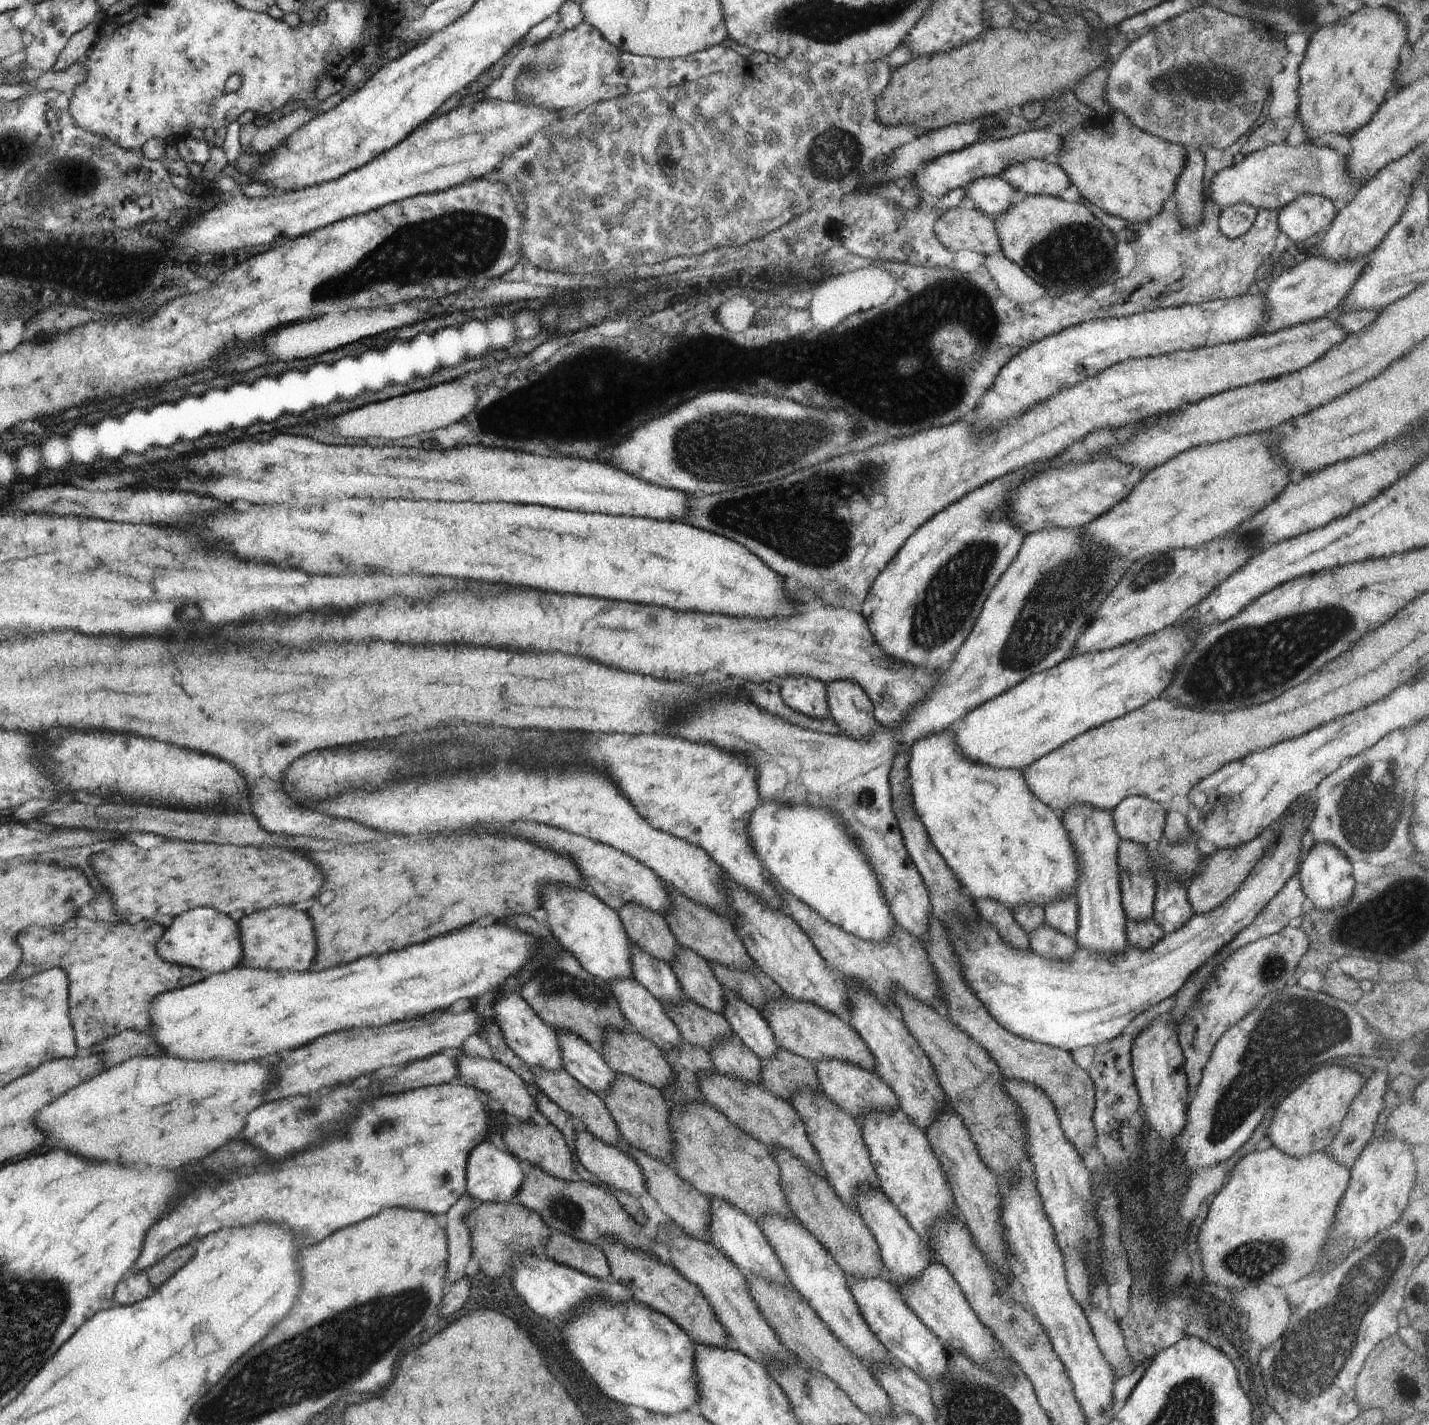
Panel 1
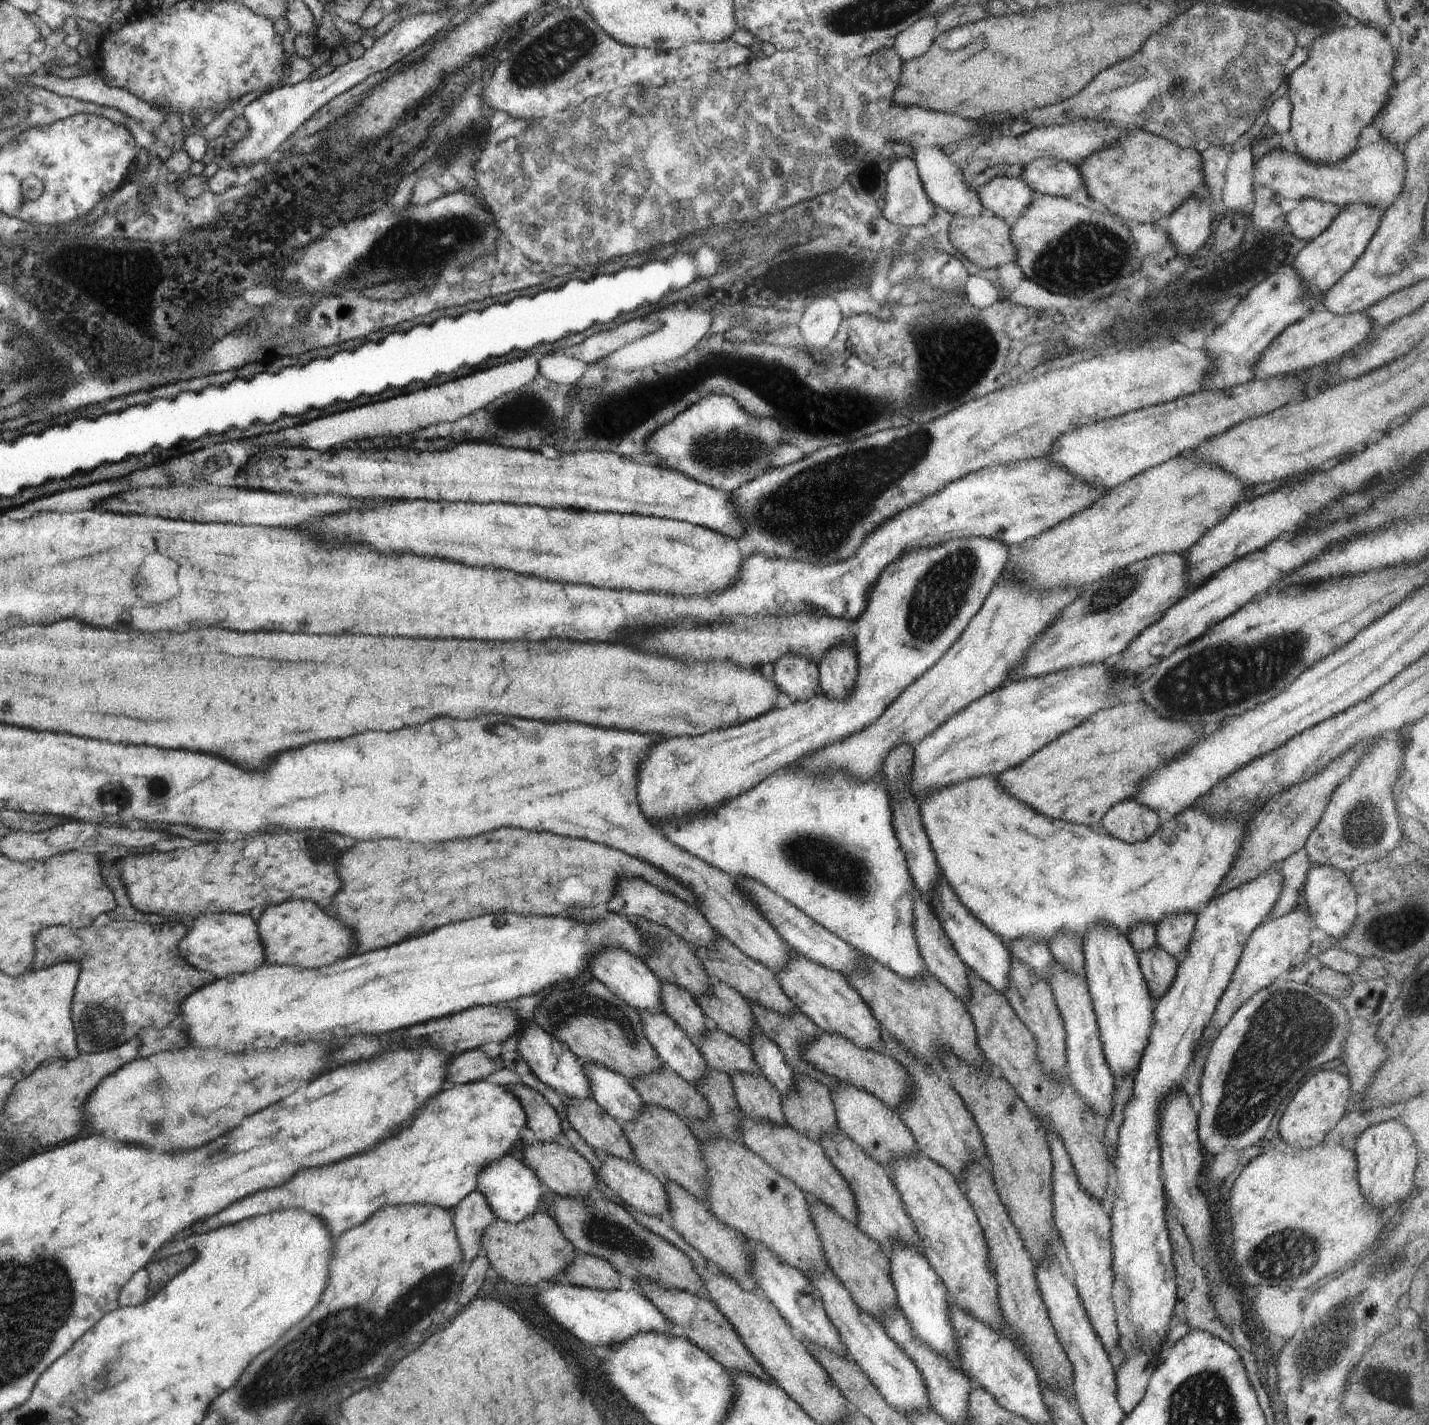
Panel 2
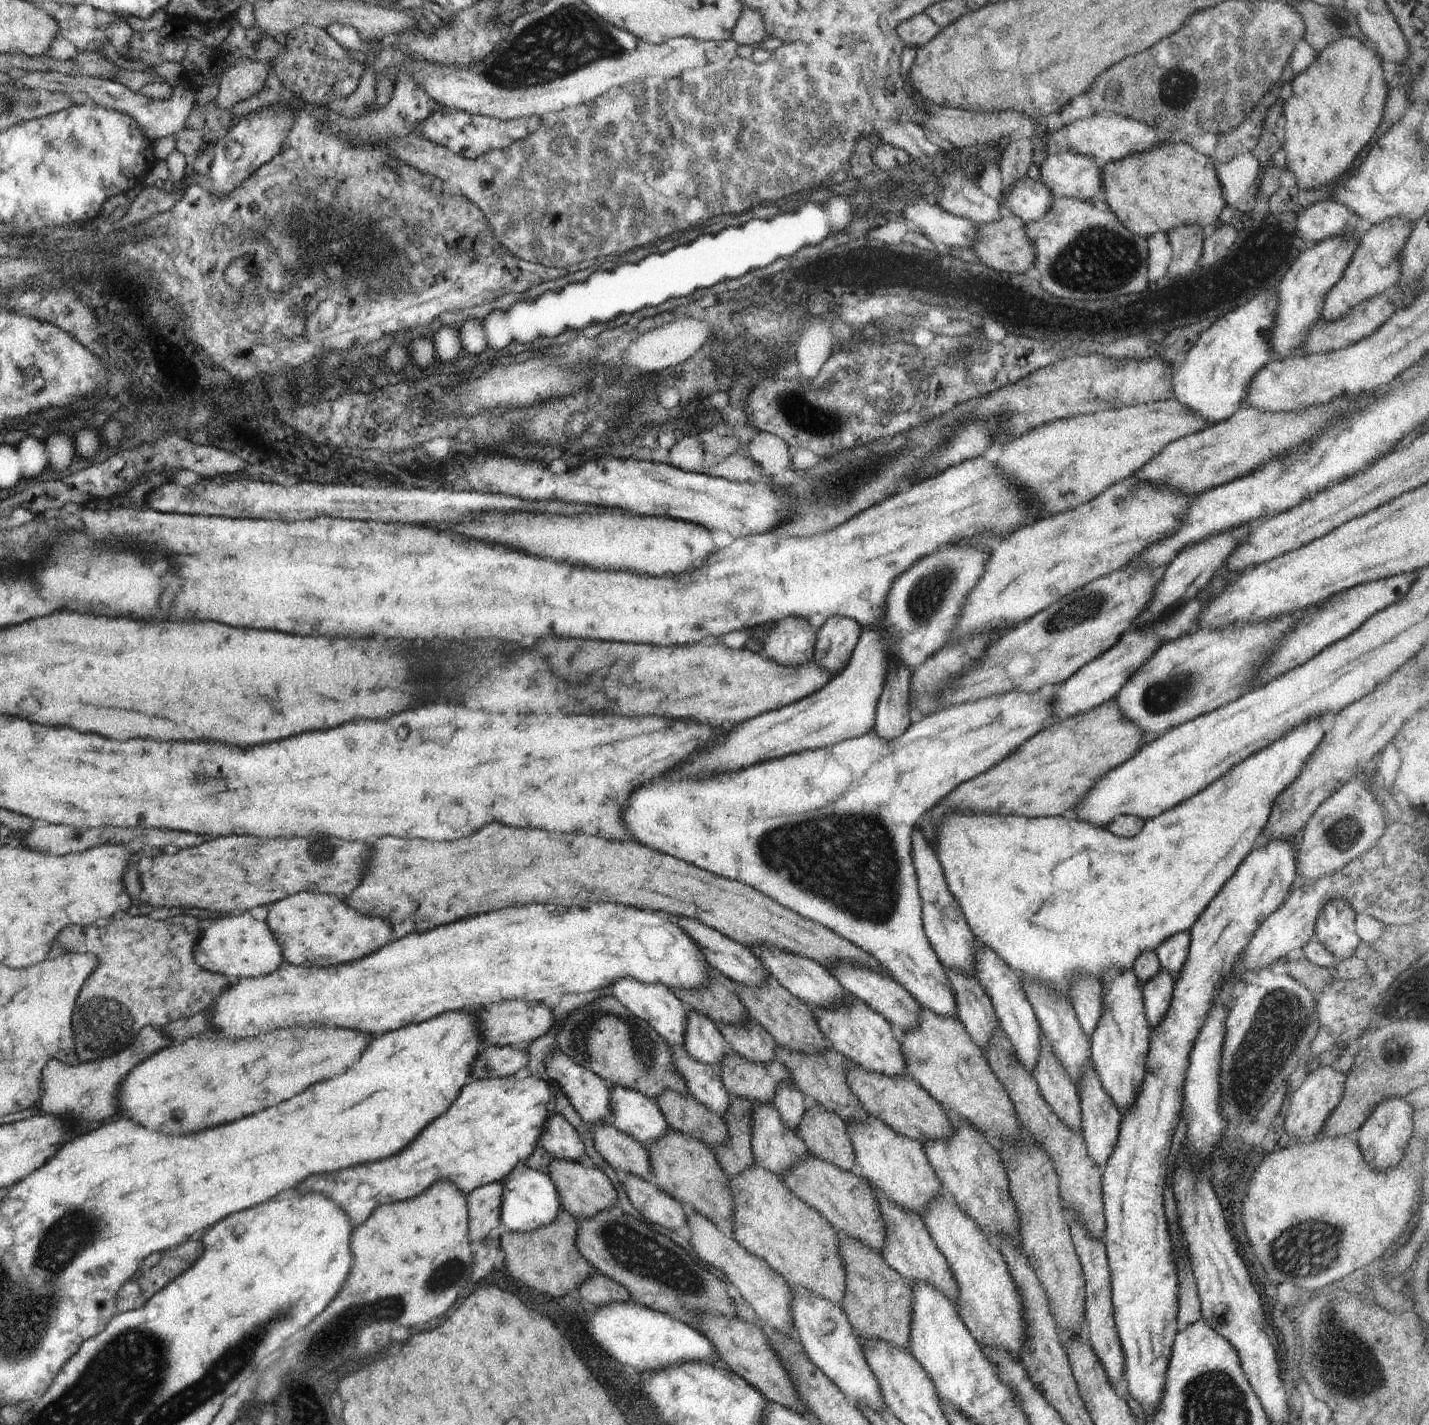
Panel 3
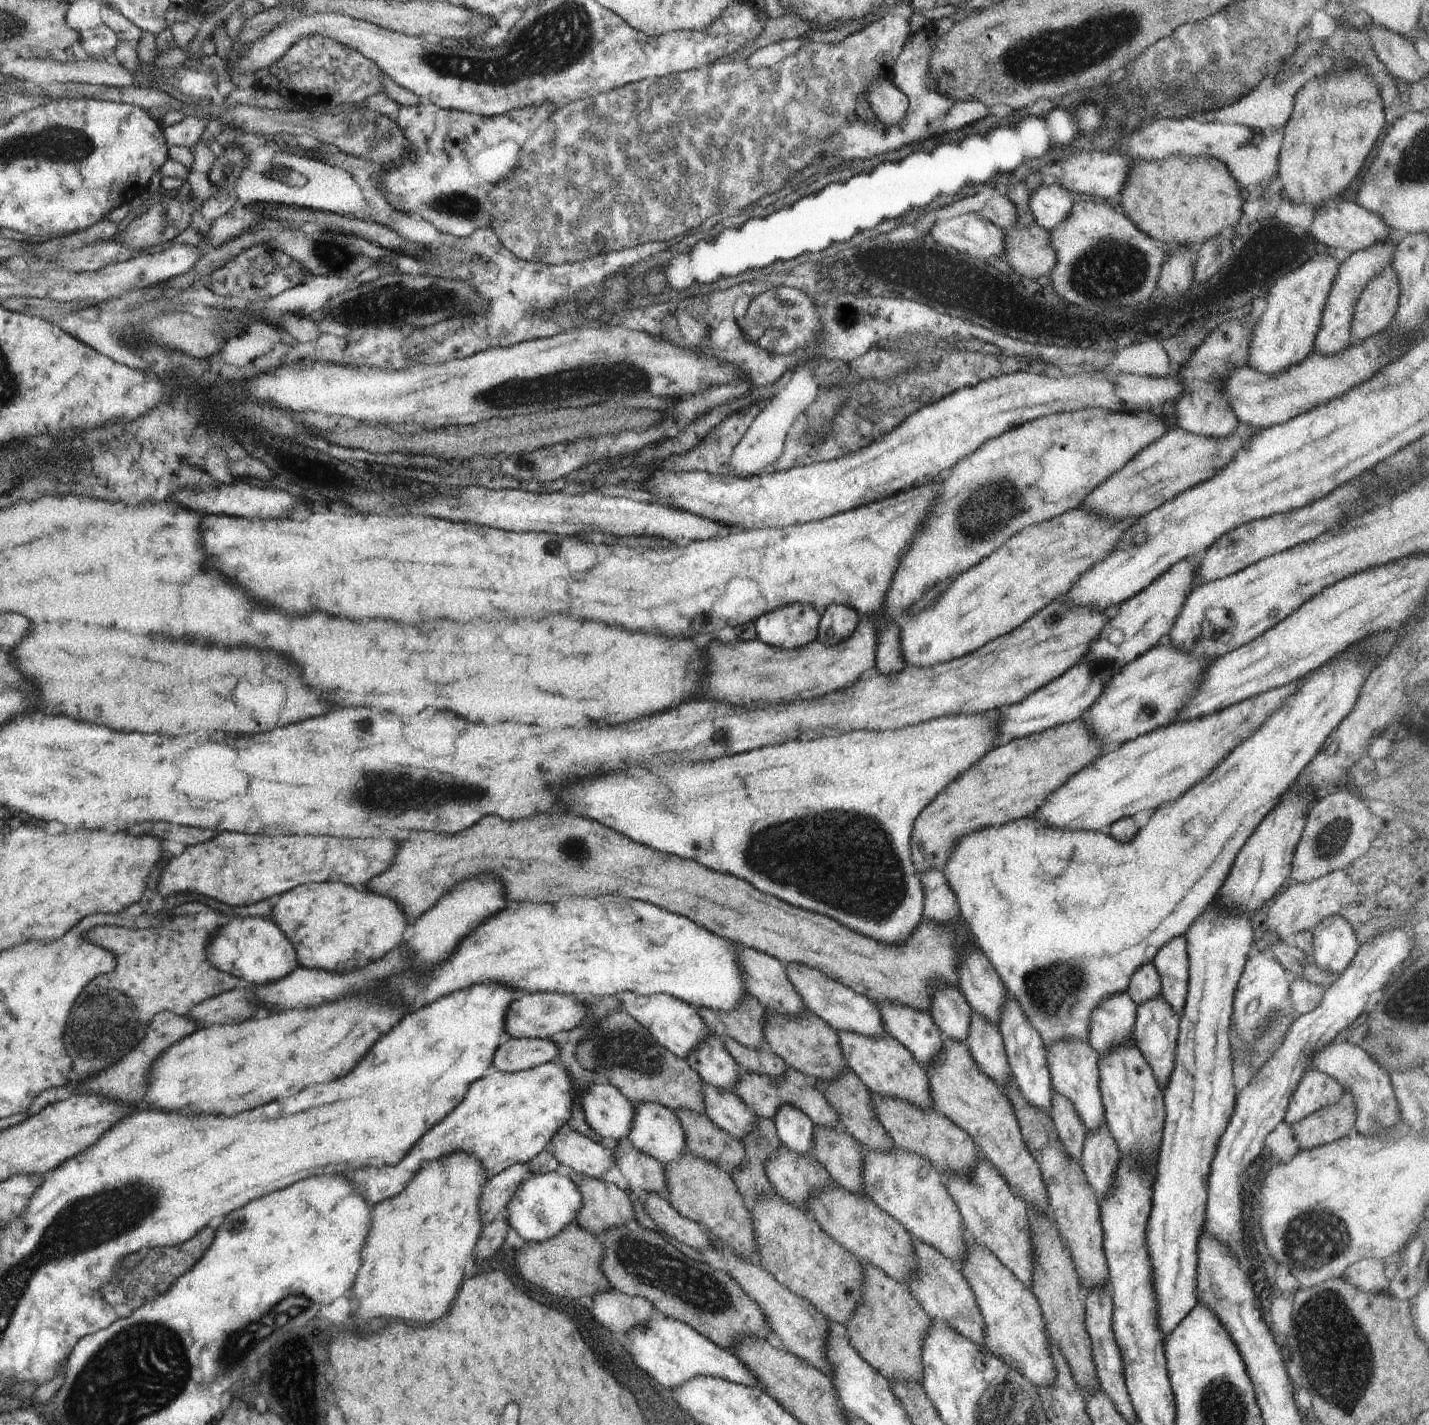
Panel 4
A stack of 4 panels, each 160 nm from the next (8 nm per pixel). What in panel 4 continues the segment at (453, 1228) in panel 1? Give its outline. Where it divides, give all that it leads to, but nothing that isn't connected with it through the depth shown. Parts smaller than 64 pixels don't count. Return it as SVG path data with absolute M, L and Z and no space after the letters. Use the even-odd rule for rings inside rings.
M516 1163L485 1182L478 1205L480 1218L485 1226L504 1216L508 1201L516 1188L531 1176L529 1163Z

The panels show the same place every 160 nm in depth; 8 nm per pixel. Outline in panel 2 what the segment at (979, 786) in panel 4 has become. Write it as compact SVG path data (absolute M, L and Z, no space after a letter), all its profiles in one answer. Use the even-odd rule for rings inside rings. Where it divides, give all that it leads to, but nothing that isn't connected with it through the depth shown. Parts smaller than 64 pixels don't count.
M1144 701L1116 703L1089 716L1076 728L1054 739L1052 744L1036 751L1036 754L1032 754L1016 768L1002 772L998 780L1006 788L1006 792L1026 802L1029 807L1032 806L1037 813L1090 827L1100 822L1112 806L1135 797L1144 779L1156 771L1157 767L1163 767L1165 763L1176 759L1177 755L1182 755L1190 747L1196 746L1205 736L1205 732L1208 732L1207 728L1198 723L1162 718Z

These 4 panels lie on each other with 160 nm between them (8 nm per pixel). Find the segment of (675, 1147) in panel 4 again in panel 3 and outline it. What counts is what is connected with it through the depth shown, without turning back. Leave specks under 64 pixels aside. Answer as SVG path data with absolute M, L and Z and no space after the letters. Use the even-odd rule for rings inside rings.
M609 1083L611 1092L611 1117L608 1124L646 1146L663 1137L669 1124L654 1098L641 1092Z

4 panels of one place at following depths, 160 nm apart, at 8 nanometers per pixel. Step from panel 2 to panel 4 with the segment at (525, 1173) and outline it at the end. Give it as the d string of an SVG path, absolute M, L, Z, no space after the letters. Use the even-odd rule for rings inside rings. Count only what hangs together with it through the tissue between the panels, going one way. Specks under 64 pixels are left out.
M556 1171L532 1174L516 1188L504 1216L510 1228L514 1228L526 1243L540 1242L555 1237L566 1225L574 1223L582 1201L579 1188L570 1177L561 1176Z

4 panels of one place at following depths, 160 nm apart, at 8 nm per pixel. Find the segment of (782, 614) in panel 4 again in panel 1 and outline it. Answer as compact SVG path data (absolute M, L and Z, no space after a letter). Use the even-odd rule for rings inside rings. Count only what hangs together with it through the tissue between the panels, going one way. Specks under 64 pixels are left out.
M804 675L777 679L784 704L810 718L830 719L825 682Z

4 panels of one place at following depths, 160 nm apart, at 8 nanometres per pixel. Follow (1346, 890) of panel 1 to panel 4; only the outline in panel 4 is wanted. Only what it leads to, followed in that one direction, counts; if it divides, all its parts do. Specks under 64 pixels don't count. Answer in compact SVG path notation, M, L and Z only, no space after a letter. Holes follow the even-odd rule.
M1341 916L1326 917L1312 930L1313 954L1309 958L1322 970L1343 972L1359 949L1355 930Z

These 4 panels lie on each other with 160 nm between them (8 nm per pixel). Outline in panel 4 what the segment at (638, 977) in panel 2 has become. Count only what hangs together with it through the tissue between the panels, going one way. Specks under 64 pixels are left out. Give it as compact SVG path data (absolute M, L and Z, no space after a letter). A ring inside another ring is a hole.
M630 991L619 992L615 997L622 1003L623 1010L647 1028L664 1048L678 1058L686 1058L702 1042L710 1030L705 1025L694 1005L678 1000L669 994L639 995Z

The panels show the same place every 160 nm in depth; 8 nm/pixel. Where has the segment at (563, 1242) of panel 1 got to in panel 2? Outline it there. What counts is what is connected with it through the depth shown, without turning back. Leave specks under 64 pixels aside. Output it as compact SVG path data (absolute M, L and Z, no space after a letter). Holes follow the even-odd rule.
M576 1252L564 1276L573 1285L609 1291L619 1288L619 1272L603 1258Z

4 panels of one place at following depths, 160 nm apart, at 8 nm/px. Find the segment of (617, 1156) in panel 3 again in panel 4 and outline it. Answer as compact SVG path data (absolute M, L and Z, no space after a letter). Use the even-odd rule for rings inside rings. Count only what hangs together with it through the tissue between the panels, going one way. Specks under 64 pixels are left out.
M628 1140L618 1142L613 1148L613 1157L615 1166L628 1180L631 1190L637 1194L666 1194L665 1168L660 1161L636 1150Z

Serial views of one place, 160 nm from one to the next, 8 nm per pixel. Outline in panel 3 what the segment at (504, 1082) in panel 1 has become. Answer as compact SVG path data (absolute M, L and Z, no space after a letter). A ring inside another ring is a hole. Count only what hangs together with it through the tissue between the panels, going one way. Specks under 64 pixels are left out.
M550 1112L539 1136L539 1145L556 1159L580 1161L585 1148L576 1129L560 1113Z

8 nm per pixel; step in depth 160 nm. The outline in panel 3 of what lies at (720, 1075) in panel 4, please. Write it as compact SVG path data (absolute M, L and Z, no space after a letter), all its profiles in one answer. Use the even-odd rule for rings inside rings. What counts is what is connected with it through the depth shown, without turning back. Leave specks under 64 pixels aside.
M688 1011L683 1032L683 1049L695 1061L718 1069L726 1055L734 1053L712 1019L696 1011Z

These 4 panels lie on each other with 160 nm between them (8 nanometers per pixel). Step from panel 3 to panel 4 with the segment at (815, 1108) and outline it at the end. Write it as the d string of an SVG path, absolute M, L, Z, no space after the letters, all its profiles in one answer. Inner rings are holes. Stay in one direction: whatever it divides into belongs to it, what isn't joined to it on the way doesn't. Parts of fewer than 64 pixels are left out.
M815 1124L813 1133L815 1139L810 1156L813 1156L822 1164L838 1186L855 1195L864 1194L861 1164L863 1163L865 1148L861 1142L858 1142L852 1135L849 1135L842 1127L831 1129Z

